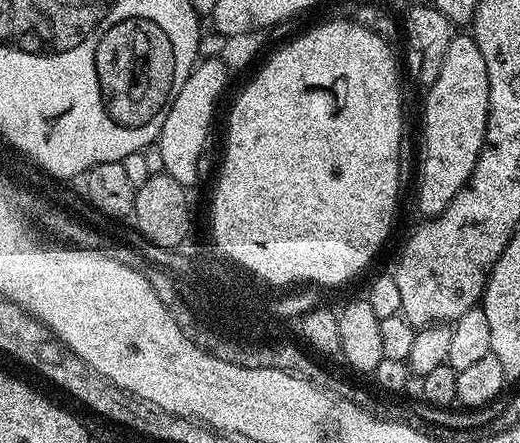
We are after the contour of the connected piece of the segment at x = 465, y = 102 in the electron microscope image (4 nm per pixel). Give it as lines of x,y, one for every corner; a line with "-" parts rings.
460,32
450,40
438,80
427,87
424,98
424,147
420,150
420,195
416,202
424,216
444,211
470,180
484,147
490,80
486,59
471,33

